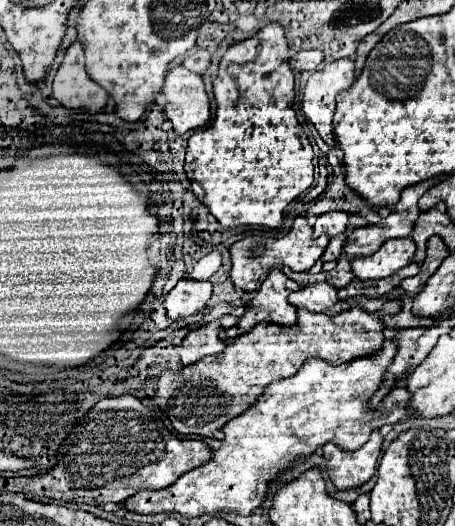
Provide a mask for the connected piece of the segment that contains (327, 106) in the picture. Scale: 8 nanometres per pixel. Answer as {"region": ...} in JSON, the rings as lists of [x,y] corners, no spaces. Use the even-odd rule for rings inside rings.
{"region":[[[339,59],[327,63],[323,69],[315,71],[303,91],[303,113],[317,127],[321,139],[335,147],[333,137],[333,113],[337,93],[349,89],[355,81],[355,63],[351,59]]]}

